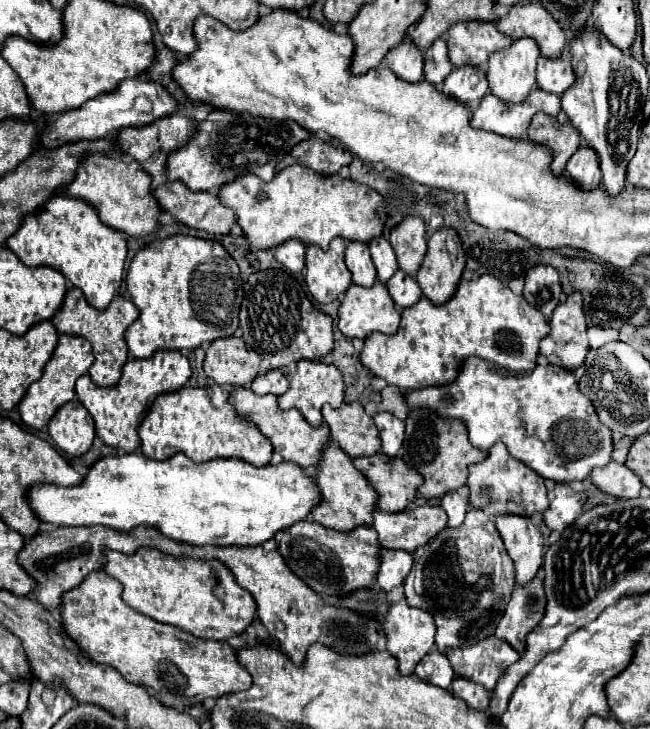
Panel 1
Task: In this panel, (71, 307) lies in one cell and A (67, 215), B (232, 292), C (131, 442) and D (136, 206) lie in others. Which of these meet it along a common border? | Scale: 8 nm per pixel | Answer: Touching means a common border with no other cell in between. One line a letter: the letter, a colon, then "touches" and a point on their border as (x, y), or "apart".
A: touches (88, 302)
B: touches (130, 325)
C: touches (108, 386)
D: apart

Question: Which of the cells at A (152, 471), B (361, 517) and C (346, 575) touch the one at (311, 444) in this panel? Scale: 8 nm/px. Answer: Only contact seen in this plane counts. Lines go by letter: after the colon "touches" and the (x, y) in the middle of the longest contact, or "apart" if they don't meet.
A: touches (297, 464)
B: touches (322, 455)
C: apart

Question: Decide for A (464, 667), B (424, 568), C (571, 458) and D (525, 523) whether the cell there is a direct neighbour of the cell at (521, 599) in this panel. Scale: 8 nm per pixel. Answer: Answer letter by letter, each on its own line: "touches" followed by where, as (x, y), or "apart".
A: touches (508, 643)
B: touches (504, 609)
C: apart
D: touches (530, 579)

